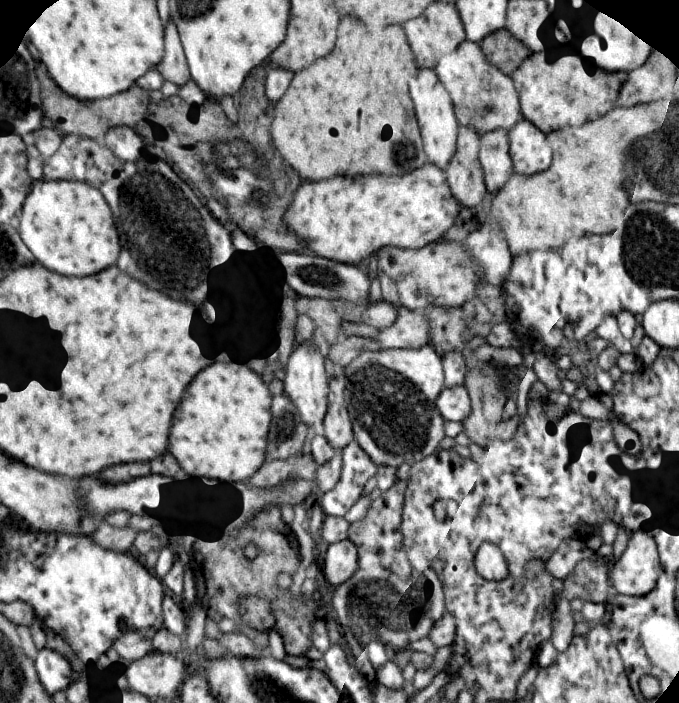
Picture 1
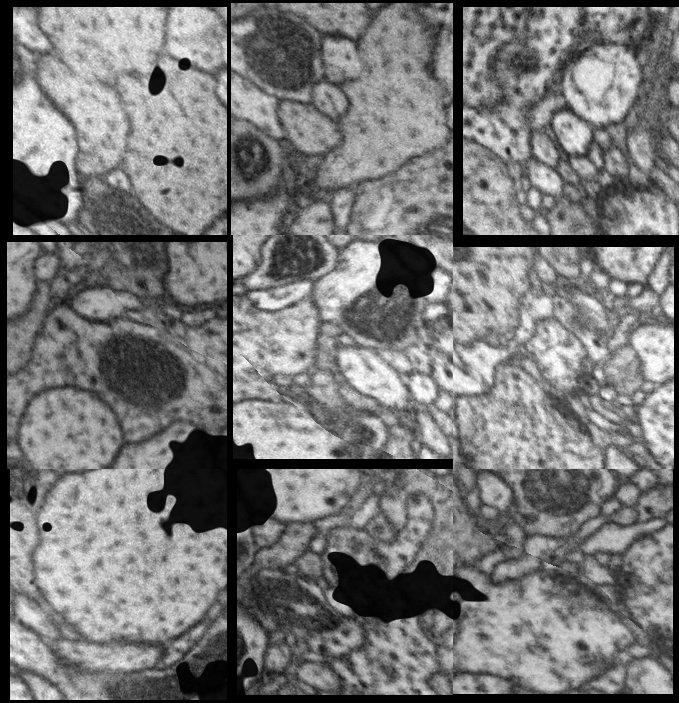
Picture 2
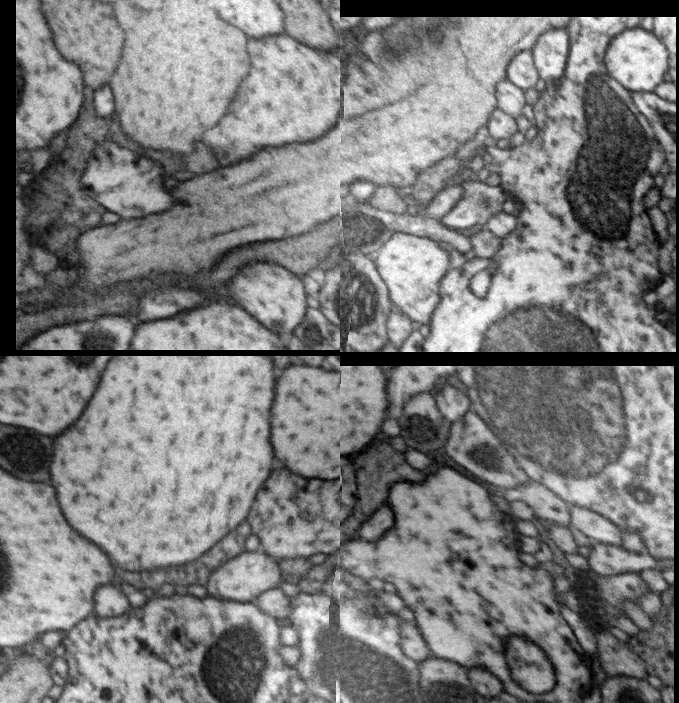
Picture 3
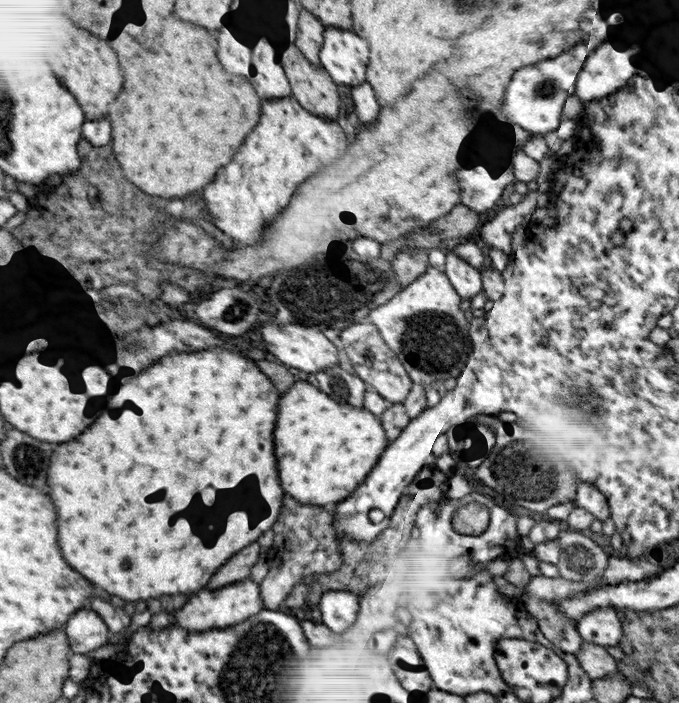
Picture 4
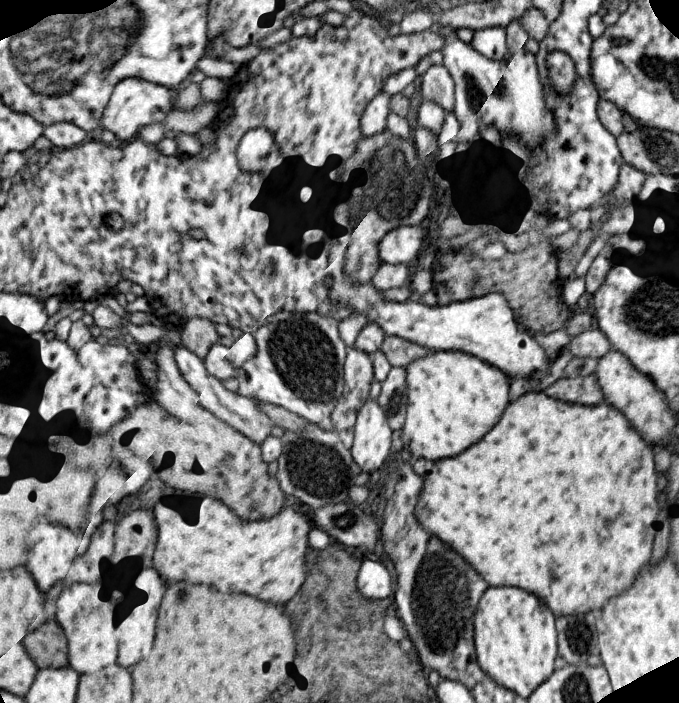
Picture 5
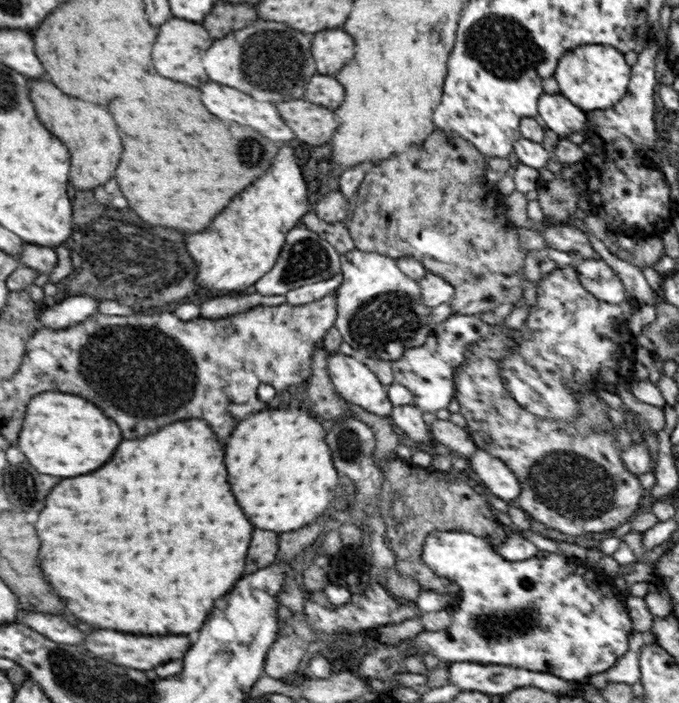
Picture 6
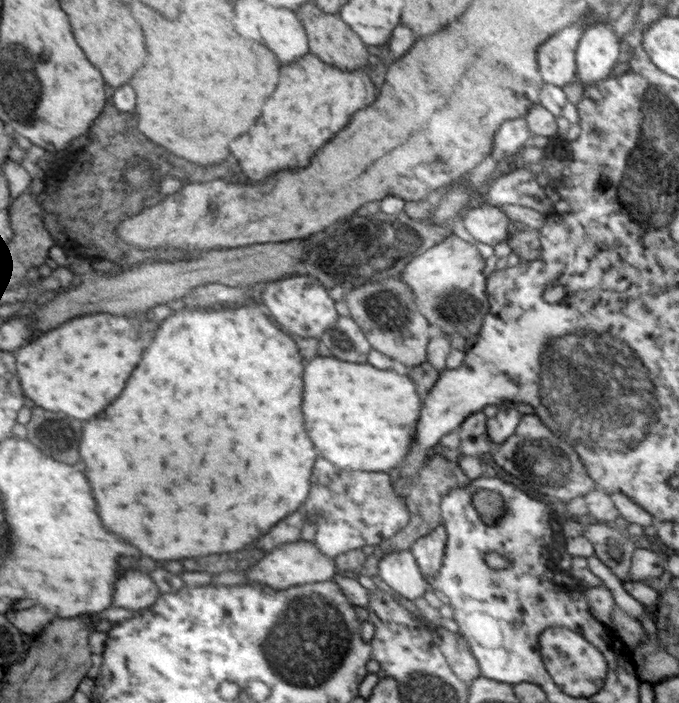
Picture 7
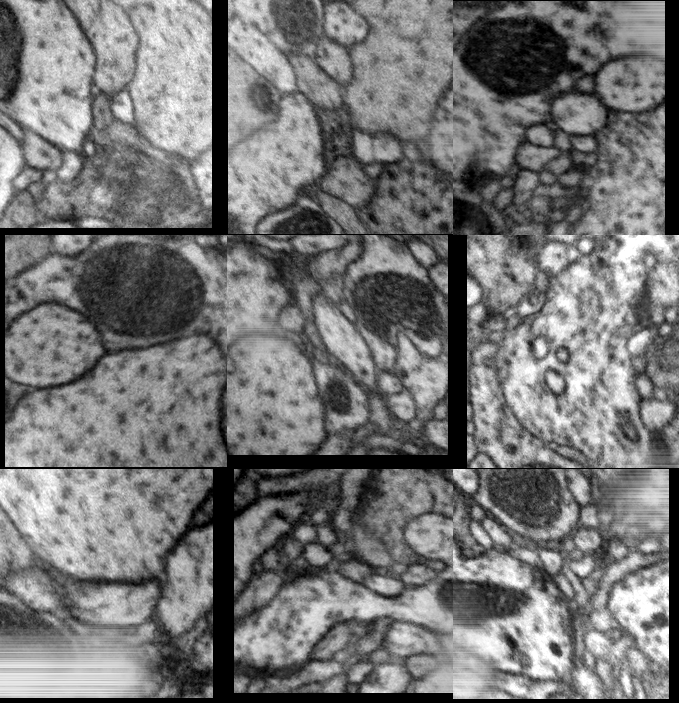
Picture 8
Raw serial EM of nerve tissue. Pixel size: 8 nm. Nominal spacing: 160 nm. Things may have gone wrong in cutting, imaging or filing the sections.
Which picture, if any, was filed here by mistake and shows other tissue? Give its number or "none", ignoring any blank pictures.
none

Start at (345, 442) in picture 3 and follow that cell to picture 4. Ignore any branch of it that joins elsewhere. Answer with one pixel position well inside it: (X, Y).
(327, 450)

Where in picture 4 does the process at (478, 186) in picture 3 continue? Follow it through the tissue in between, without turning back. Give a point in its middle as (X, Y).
(467, 282)

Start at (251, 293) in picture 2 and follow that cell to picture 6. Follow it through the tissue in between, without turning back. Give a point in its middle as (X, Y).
(303, 295)

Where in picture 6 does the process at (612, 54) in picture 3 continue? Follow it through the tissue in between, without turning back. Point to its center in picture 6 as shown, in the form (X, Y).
(594, 78)

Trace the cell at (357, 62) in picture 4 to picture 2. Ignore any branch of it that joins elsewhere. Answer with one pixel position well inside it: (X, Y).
(341, 57)

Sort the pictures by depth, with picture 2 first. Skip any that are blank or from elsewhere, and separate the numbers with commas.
2, 6, 8, 1, 5, 4, 7, 3

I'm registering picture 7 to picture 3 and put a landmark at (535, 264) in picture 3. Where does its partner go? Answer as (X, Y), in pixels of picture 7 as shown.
(584, 269)

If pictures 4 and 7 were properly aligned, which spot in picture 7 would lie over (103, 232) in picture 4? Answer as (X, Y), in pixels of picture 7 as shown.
(129, 204)

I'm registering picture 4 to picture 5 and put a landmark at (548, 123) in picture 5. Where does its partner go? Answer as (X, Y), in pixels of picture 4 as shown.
(498, 637)

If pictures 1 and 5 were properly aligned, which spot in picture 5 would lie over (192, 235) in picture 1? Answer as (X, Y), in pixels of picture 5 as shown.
(419, 585)

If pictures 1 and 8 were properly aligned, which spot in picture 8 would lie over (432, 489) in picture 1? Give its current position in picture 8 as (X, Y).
(507, 361)

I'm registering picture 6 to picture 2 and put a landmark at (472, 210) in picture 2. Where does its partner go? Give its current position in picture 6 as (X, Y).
(459, 203)

